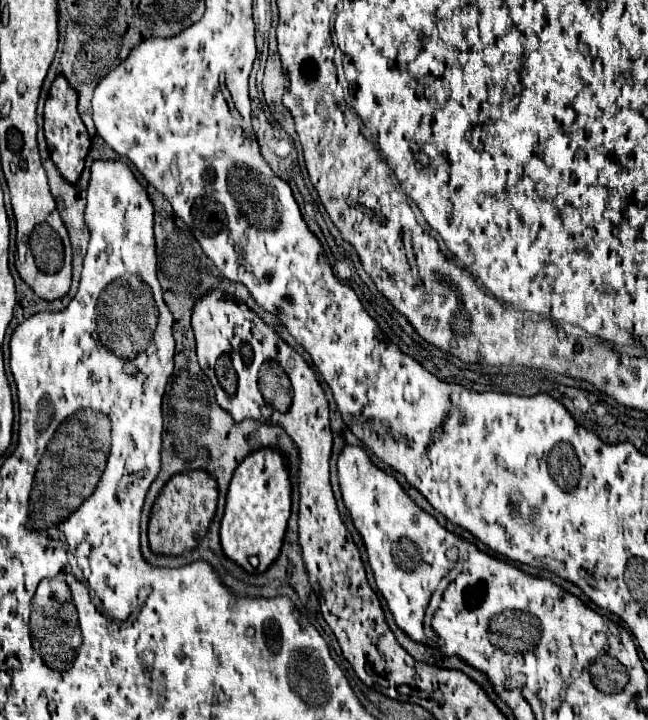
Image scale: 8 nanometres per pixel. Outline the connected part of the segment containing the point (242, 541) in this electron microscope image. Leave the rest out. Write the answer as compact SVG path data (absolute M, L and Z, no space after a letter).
M259 449L247 455L247 459L235 469L221 519L221 547L223 555L243 567L249 573L249 559L257 557L257 573L263 573L279 555L287 521L291 515L291 483L285 459L275 449Z

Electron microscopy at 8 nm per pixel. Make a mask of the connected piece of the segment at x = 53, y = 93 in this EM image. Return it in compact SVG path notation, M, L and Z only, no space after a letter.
M57 75L53 85L51 85L49 97L45 101L43 117L45 117L45 123L43 123L45 141L47 141L47 149L49 149L53 165L63 175L63 179L67 179L69 183L77 183L81 177L83 161L89 153L91 141L89 141L87 129L85 129L85 125L77 113L77 93L71 89L71 85L67 83L67 79L63 75Z

